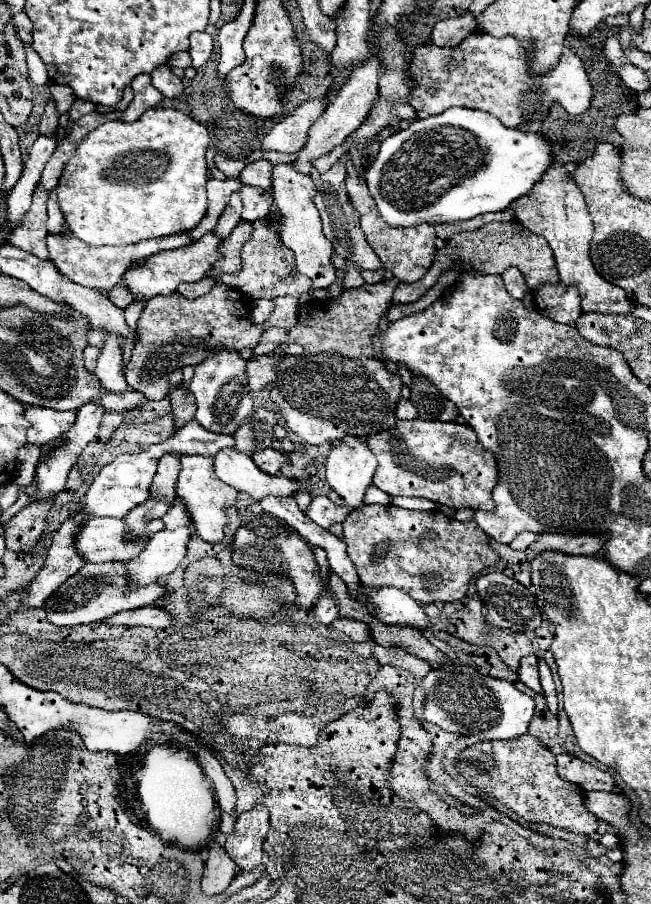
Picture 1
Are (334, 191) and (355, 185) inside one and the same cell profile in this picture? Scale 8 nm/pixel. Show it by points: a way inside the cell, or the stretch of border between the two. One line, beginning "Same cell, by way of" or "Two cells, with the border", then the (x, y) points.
Two cells, with the border (351, 161), (347, 163), (344, 184), (348, 198), (352, 206), (354, 206), (354, 210), (359, 214), (360, 226), (366, 239)

